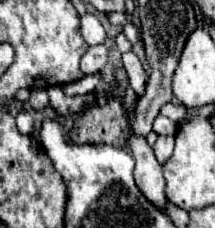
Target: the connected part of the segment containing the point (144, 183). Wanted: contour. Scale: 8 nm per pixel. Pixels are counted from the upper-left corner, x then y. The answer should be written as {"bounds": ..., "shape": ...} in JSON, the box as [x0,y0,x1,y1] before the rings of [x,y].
{"bounds":[128,134,168,210],"shape":[[[132,134],[128,138],[130,142],[130,150],[132,156],[136,160],[136,170],[134,170],[134,178],[136,178],[136,186],[140,188],[140,192],[150,200],[156,202],[156,206],[160,206],[160,210],[164,210],[164,202],[168,202],[166,194],[164,194],[164,178],[162,178],[162,166],[158,164],[158,160],[154,158],[152,148],[148,146],[144,136]]]}

